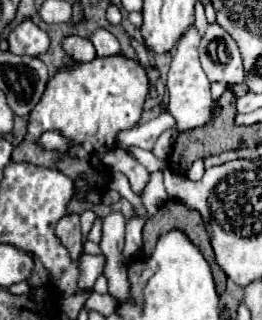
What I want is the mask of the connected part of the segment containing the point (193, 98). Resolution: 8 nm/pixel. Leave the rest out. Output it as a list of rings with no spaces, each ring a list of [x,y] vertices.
[[[190,26],[178,40],[176,48],[172,50],[172,62],[170,62],[170,70],[168,70],[168,92],[170,92],[170,100],[168,100],[168,112],[174,116],[176,126],[162,132],[162,136],[158,138],[156,146],[154,146],[154,156],[160,158],[162,162],[168,162],[172,144],[176,142],[176,136],[184,130],[192,130],[192,128],[200,128],[204,126],[210,116],[212,116],[212,96],[210,96],[210,80],[206,78],[200,62],[198,62],[198,42],[200,42],[200,34],[196,30],[196,26]]]

